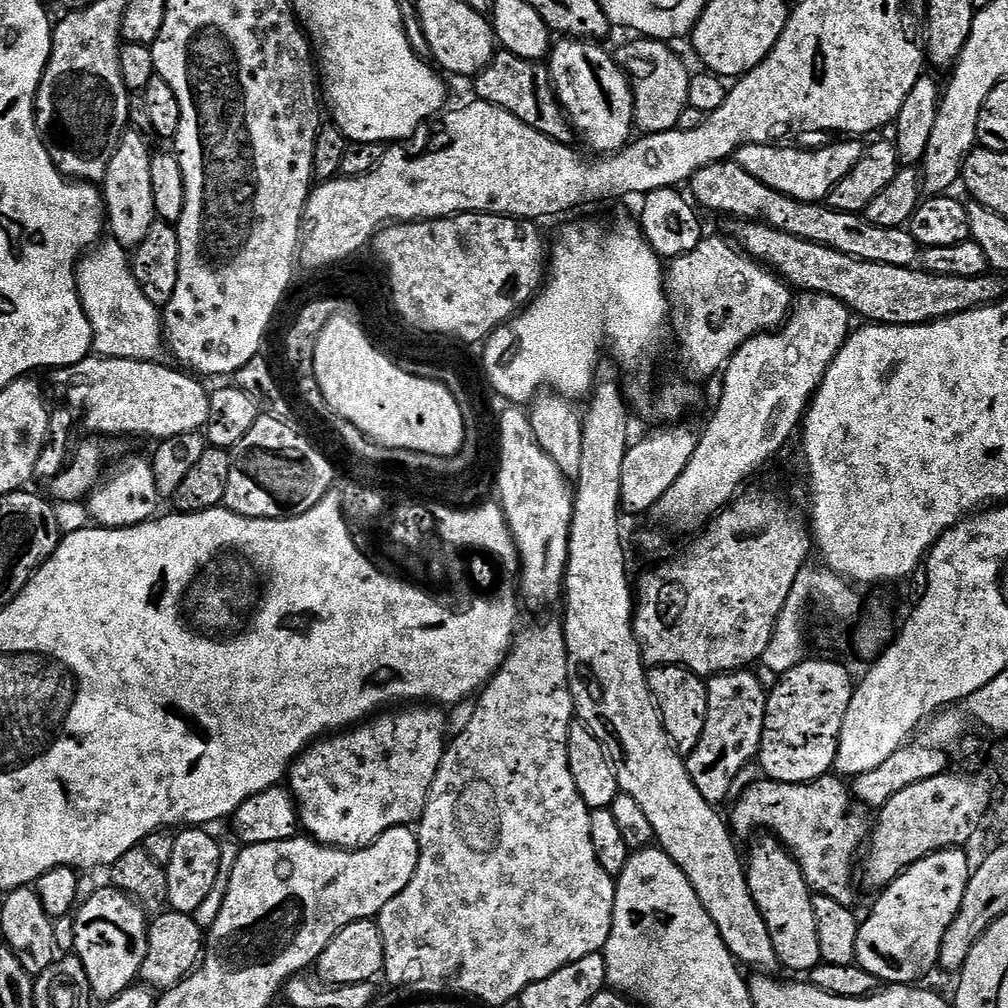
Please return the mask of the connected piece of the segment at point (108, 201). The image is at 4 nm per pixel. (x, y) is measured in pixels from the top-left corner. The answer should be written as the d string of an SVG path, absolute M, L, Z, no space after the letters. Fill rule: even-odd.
M125 131L124 137L118 142L118 150L114 150L114 158L110 158L110 166L102 181L107 231L111 239L129 250L139 246L158 220L154 210L154 186L150 186L153 149L148 148L148 143L149 137L143 136L141 132Z

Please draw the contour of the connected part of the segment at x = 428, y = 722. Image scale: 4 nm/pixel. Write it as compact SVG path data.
M404 706L399 710L385 710L347 730L325 735L309 744L297 756L286 777L292 797L296 799L303 831L330 848L354 849L370 846L391 828L415 825L428 804L448 735L448 717L439 707Z

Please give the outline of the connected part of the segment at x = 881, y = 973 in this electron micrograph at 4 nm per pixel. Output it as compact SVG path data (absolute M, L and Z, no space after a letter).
M963 847L943 848L914 862L879 893L868 917L860 920L856 963L885 985L915 985L940 963L942 937L962 906L970 863Z

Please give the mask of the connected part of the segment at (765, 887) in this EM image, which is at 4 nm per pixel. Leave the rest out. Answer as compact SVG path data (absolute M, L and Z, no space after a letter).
M771 834L761 835L760 838L752 857L746 860L748 889L762 918L766 918L777 961L792 972L811 973L822 963L818 950L816 911L812 905L814 893L808 887L800 864L792 857L792 853Z

